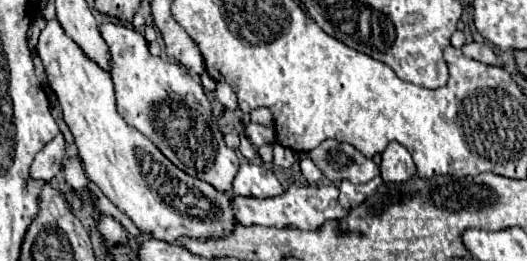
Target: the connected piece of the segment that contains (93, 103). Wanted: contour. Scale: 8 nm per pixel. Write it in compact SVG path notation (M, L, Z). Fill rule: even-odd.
M56 19L48 21L42 29L36 51L44 63L48 83L60 101L64 121L76 139L88 179L94 181L140 231L152 233L154 239L172 245L178 245L176 239L182 235L206 239L232 231L236 223L230 209L232 195L218 193L212 185L186 175L170 163L146 135L130 127L122 115L118 115L110 75L82 53Z

